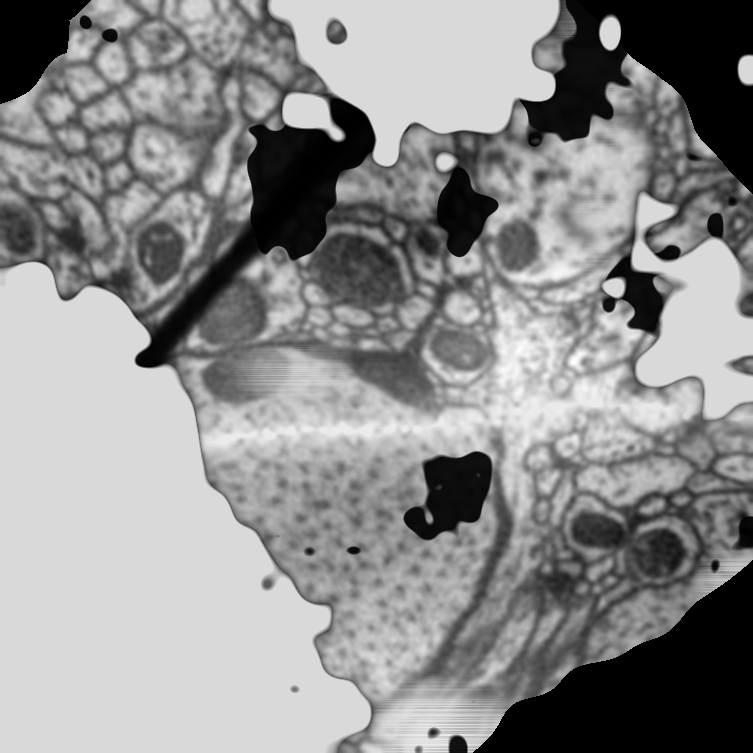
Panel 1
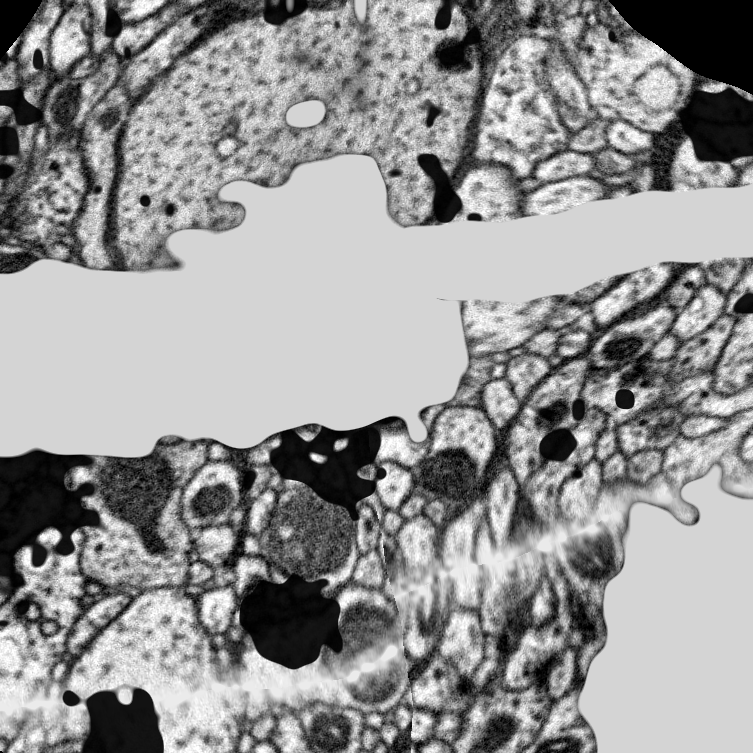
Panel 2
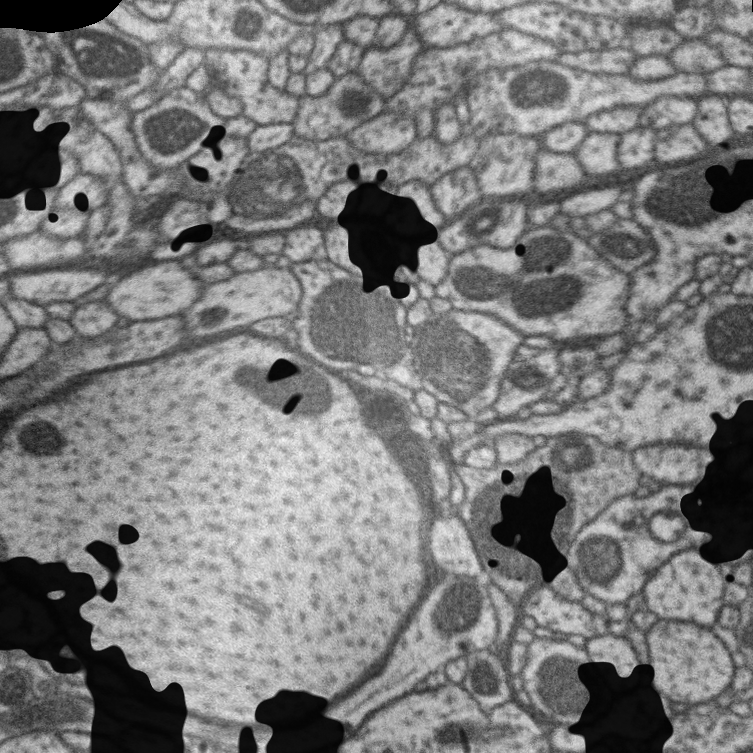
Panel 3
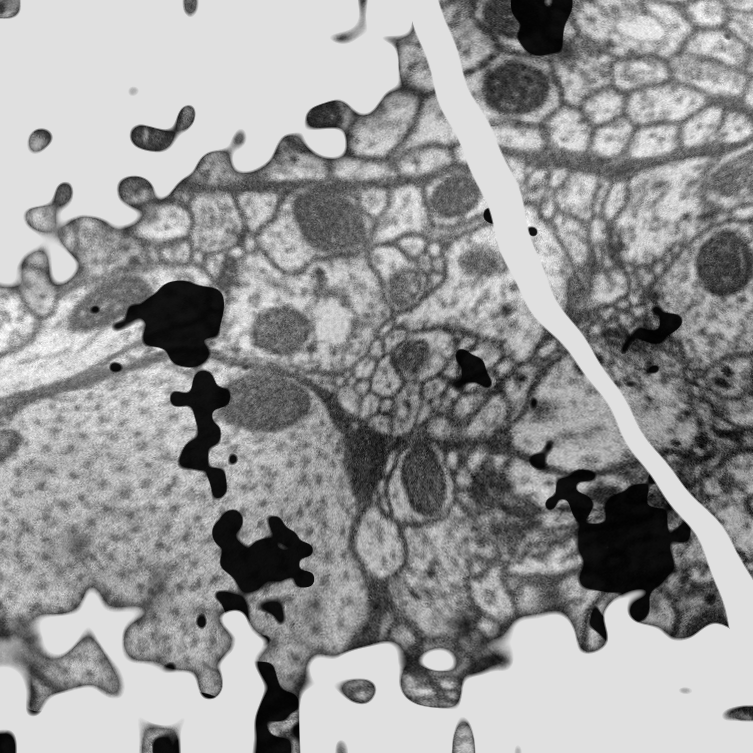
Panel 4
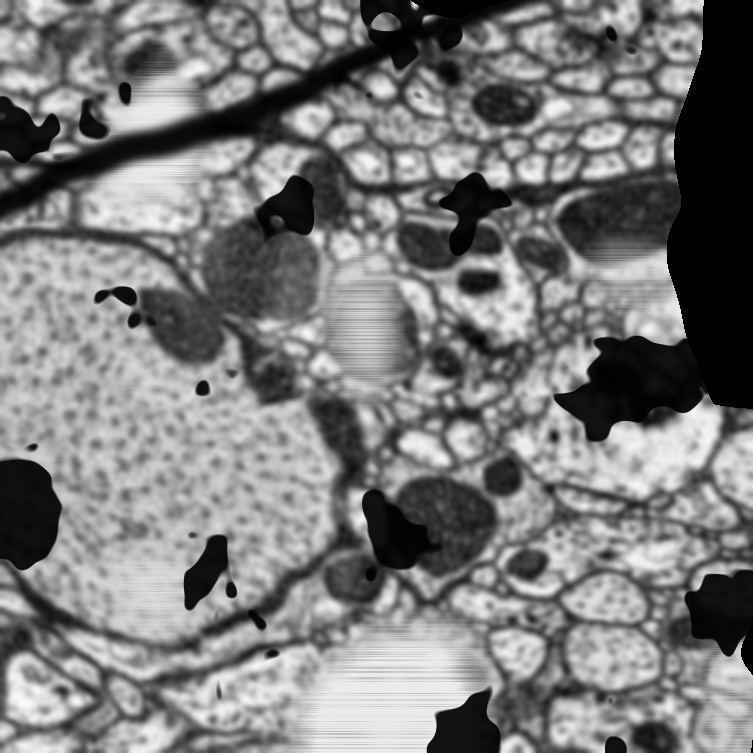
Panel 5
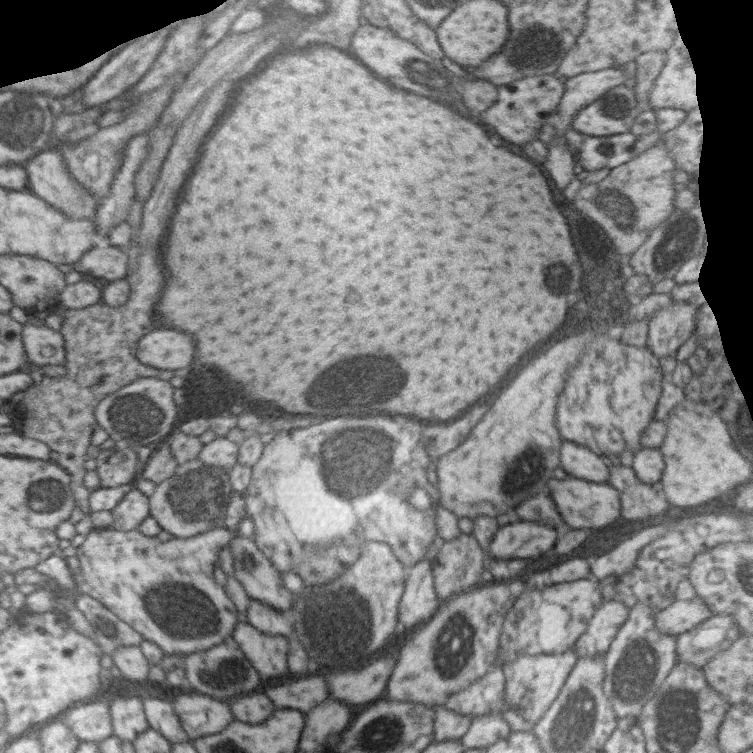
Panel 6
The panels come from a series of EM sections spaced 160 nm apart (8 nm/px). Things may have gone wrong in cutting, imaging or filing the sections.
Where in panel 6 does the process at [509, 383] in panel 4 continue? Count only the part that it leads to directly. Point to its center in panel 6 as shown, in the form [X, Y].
[55, 412]

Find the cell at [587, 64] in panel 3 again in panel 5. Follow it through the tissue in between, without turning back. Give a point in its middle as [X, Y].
[590, 78]

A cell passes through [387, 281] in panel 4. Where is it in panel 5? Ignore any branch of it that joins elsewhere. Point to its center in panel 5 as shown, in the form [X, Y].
[347, 246]

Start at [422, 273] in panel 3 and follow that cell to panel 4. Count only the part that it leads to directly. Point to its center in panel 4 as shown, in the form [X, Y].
[409, 213]

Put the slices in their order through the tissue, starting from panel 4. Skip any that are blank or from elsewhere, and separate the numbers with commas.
4, 6, 1, 2, 5, 3

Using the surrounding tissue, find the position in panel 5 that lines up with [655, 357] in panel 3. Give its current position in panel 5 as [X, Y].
[546, 389]

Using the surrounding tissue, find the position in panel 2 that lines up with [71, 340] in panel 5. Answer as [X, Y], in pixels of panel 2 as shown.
[370, 148]

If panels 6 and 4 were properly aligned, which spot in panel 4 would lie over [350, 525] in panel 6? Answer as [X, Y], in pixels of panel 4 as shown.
[309, 290]

